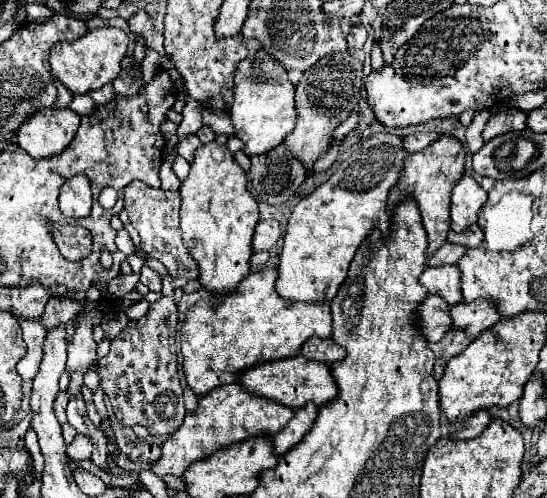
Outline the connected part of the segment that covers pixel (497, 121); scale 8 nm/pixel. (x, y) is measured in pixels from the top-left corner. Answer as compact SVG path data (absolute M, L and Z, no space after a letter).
M508 109L508 111L496 111L492 113L492 117L486 123L486 129L482 133L482 137L486 141L490 141L496 135L508 133L508 131L522 131L526 125L526 113L520 109Z

